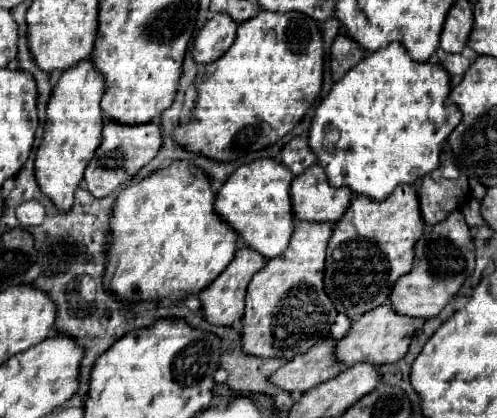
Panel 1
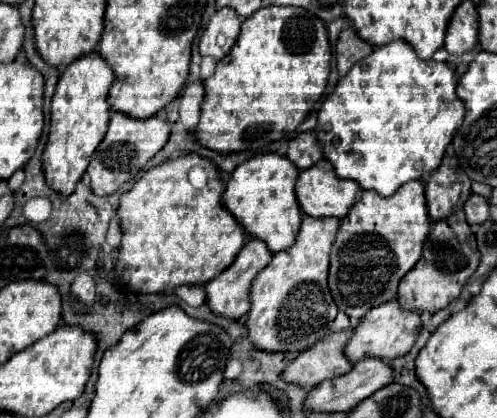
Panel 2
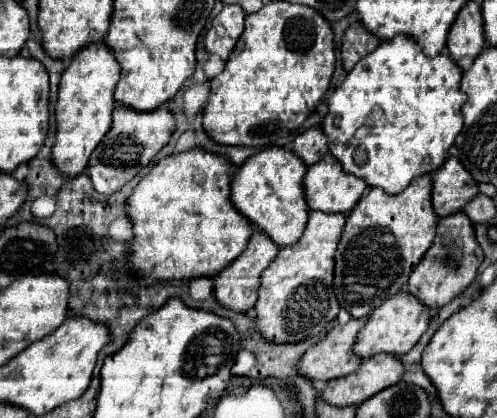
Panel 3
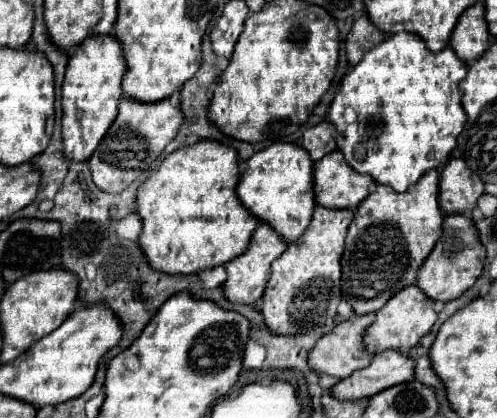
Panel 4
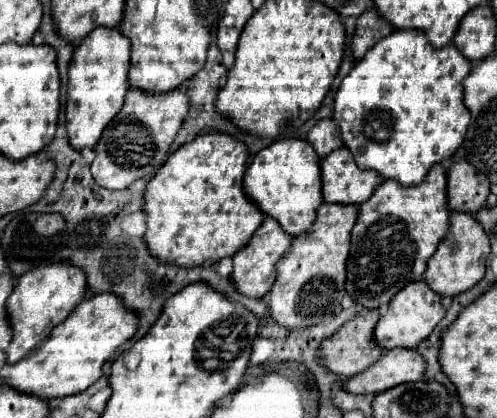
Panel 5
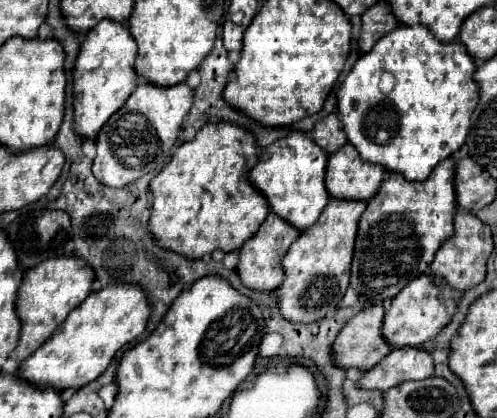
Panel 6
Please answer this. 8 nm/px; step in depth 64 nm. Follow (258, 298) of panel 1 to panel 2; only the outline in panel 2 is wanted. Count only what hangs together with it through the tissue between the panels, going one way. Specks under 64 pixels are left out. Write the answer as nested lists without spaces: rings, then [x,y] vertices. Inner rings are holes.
[[[306,216],[304,224],[300,228],[300,234],[294,242],[292,248],[276,252],[272,262],[254,278],[252,282],[252,308],[248,312],[248,336],[252,344],[264,350],[282,350],[282,352],[292,352],[292,350],[306,350],[320,338],[324,338],[330,330],[328,324],[336,318],[336,304],[332,300],[330,288],[328,288],[328,268],[330,268],[330,250],[336,240],[336,232],[340,228],[338,218],[314,218]]]

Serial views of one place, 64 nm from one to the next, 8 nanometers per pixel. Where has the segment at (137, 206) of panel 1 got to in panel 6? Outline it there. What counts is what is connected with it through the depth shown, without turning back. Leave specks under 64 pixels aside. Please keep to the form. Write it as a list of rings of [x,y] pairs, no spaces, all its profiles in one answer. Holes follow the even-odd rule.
[[[224,120],[204,124],[196,132],[194,140],[184,142],[172,156],[170,164],[166,164],[162,172],[156,174],[150,182],[154,204],[148,226],[154,238],[158,238],[160,246],[184,254],[188,258],[202,258],[204,254],[210,254],[216,248],[232,252],[240,248],[248,238],[252,238],[252,234],[258,232],[260,224],[266,220],[270,212],[264,194],[258,192],[258,188],[248,180],[250,168],[254,168],[256,162],[258,162],[258,146],[250,130]]]

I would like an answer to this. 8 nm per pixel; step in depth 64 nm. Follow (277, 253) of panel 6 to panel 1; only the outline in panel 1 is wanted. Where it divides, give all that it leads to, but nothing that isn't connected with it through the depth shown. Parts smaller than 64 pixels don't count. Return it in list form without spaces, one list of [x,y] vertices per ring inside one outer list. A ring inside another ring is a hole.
[[[242,246],[236,250],[236,256],[232,260],[232,264],[228,264],[228,268],[208,286],[200,292],[200,300],[202,300],[202,312],[204,312],[204,318],[212,324],[218,324],[218,326],[236,326],[242,316],[244,316],[244,310],[246,310],[246,288],[248,288],[248,282],[252,280],[252,276],[266,264],[268,260],[248,248],[248,246]]]

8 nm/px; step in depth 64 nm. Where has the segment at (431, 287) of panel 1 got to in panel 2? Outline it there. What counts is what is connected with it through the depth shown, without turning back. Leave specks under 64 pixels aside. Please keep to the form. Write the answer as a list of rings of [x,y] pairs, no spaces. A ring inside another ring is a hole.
[[[454,216],[448,220],[434,222],[422,258],[416,262],[412,272],[408,272],[408,276],[404,276],[404,280],[400,282],[396,298],[402,302],[402,308],[416,308],[418,312],[438,312],[460,296],[462,286],[476,272],[478,264],[480,250],[468,222],[456,222]]]

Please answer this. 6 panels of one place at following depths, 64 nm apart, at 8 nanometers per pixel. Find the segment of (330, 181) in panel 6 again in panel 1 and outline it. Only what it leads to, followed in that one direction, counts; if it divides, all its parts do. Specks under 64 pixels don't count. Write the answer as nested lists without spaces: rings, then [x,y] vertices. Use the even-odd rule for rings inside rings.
[[[314,164],[312,168],[306,168],[300,176],[296,176],[292,180],[290,192],[292,192],[294,216],[300,220],[302,218],[310,220],[310,222],[336,222],[336,220],[340,220],[340,216],[344,216],[344,212],[348,210],[350,200],[352,200],[352,190],[346,186],[344,188],[332,186],[320,164]]]

